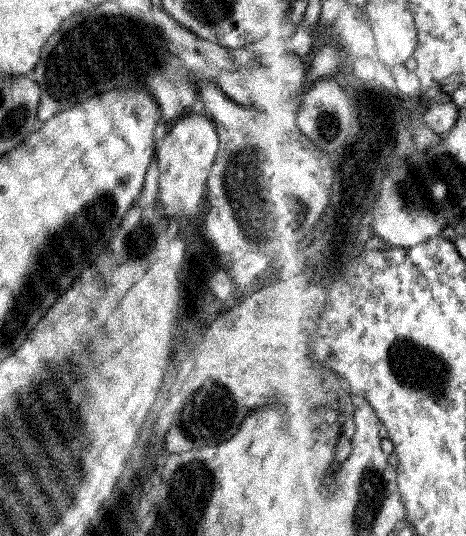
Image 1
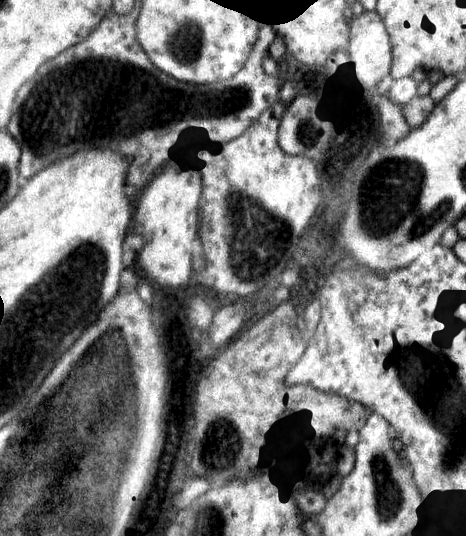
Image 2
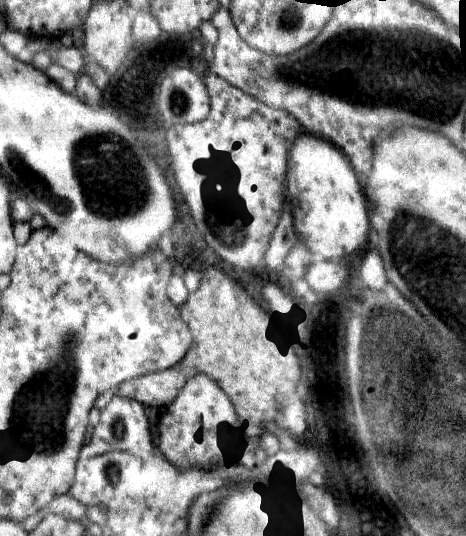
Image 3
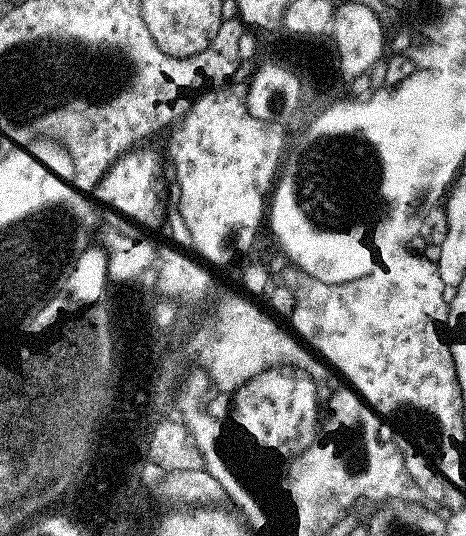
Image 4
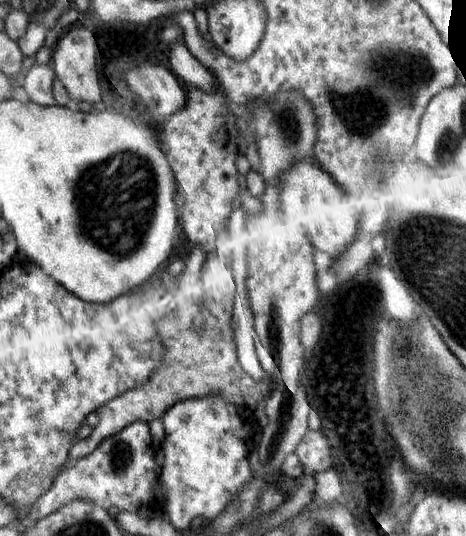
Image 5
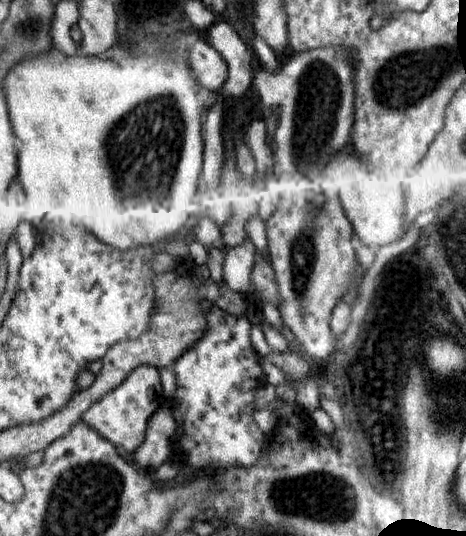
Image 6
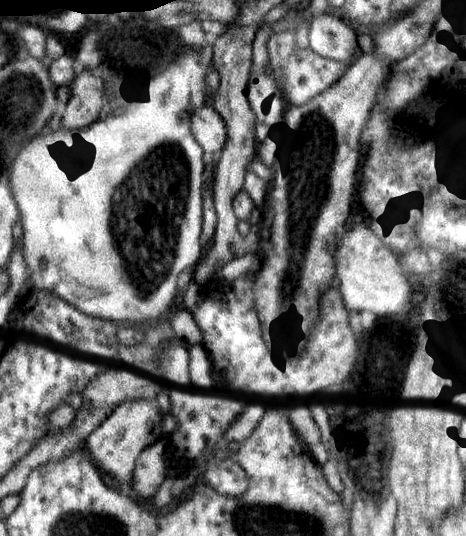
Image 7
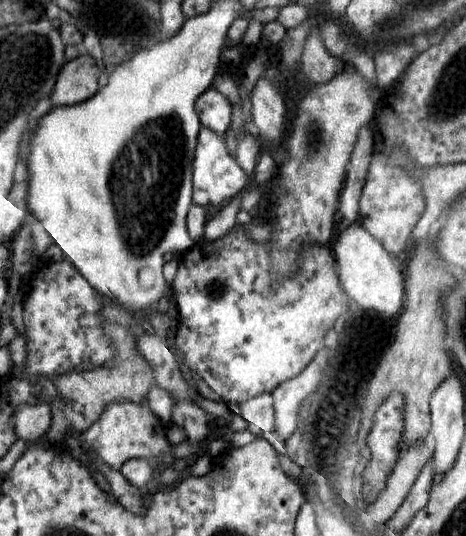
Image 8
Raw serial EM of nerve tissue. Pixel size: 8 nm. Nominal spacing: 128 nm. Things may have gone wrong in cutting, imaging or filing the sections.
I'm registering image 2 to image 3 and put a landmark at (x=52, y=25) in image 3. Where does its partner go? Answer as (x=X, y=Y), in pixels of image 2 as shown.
(x=427, y=48)

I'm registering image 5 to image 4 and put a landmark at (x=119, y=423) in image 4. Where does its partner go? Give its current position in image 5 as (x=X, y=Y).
(x=343, y=423)

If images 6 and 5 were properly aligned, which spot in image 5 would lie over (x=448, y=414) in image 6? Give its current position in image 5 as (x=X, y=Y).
(x=425, y=432)

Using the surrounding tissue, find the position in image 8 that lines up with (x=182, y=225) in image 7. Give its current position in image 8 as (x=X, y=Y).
(x=172, y=201)

